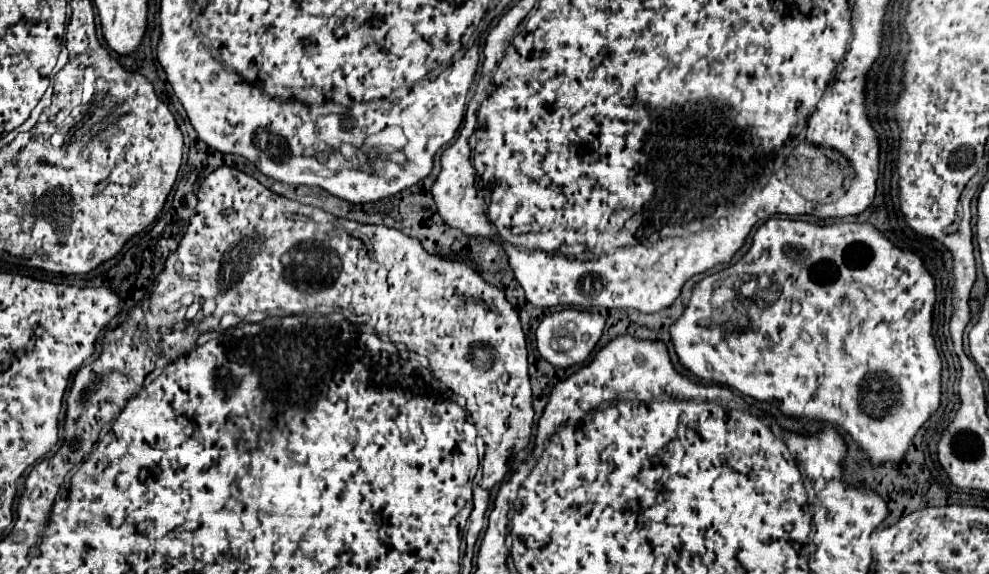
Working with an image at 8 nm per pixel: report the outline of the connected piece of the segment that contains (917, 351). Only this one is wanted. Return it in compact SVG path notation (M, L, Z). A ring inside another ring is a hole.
M774 217L756 229L756 233L752 237L752 247L746 251L746 255L738 263L728 265L720 273L712 273L706 279L702 279L700 283L696 283L696 287L690 295L688 307L670 325L670 337L672 337L674 351L676 351L682 367L688 369L692 375L696 375L700 381L720 383L730 389L738 389L740 393L754 397L758 401L764 401L764 403L778 403L780 413L788 419L798 419L802 423L836 423L836 427L846 431L860 445L860 449L866 455L866 461L872 463L872 467L880 467L888 461L896 461L896 463L904 461L920 427L940 407L942 361L936 351L934 333L932 333L934 303L936 303L936 283L934 283L934 277L930 275L930 271L926 269L924 259L920 255L916 255L914 251L896 247L874 225L850 223L850 221L818 225L818 223L800 221L800 219L776 219ZM792 301L800 303L798 315L792 315L792 311L790 311Z

